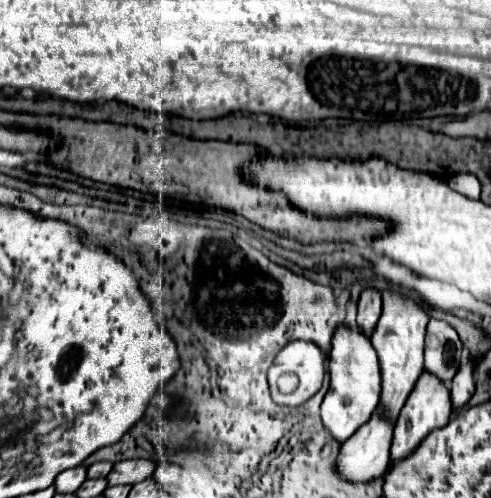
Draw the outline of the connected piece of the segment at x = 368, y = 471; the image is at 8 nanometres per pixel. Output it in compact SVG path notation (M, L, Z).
M376 410L372 414L370 422L366 422L354 436L350 436L342 444L342 448L336 456L336 474L340 476L340 480L370 482L376 478L384 478L384 474L388 472L388 466L390 466L390 442L392 442L392 424L388 424Z

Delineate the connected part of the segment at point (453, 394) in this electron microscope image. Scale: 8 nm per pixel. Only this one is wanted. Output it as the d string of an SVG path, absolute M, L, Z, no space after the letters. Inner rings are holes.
M468 362L466 366L462 366L458 370L458 374L454 376L454 380L450 382L450 400L452 400L452 408L458 412L462 410L468 400L474 394L474 370L472 370L472 362Z

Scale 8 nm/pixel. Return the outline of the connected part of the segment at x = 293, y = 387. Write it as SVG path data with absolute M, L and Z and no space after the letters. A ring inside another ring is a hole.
M294 340L290 342L286 348L282 348L274 360L274 364L268 370L268 384L270 384L270 394L272 400L278 406L298 406L304 404L308 398L312 398L320 386L322 386L322 378L324 378L324 352L306 340Z

